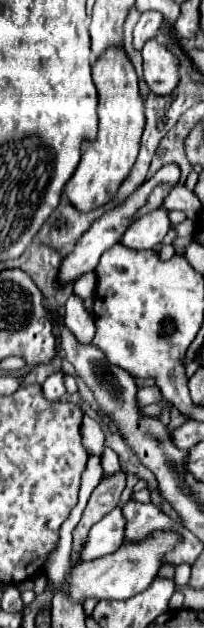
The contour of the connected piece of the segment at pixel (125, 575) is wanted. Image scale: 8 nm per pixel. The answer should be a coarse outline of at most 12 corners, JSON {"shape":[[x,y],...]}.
{"shape":[[91,455],[79,503],[47,557],[51,589],[71,601],[129,599],[151,585],[173,531],[87,563],[73,536],[103,475]]}

